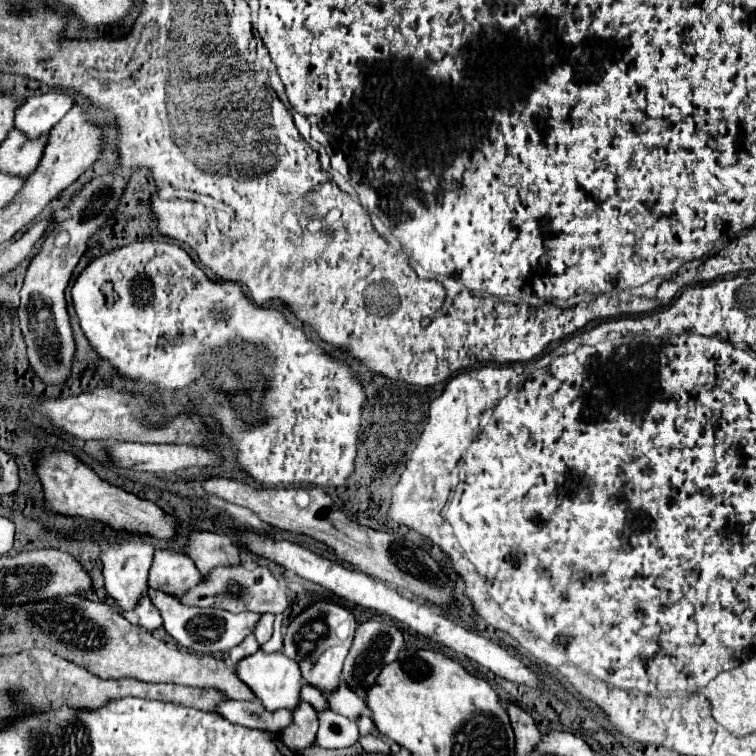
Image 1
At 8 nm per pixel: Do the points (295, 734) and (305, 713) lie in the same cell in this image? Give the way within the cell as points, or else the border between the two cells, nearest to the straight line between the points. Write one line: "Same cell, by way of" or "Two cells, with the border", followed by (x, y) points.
Same cell, by way of (299, 733)

